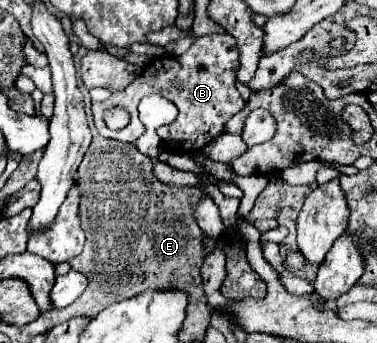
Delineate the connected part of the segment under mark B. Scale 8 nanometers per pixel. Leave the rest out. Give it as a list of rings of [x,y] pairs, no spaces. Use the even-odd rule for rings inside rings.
[[[213,33],[213,35],[199,37],[187,53],[183,53],[179,57],[165,55],[161,59],[151,59],[145,68],[135,78],[135,83],[131,83],[131,87],[127,87],[127,91],[123,91],[123,95],[111,95],[103,103],[93,103],[95,127],[99,129],[99,133],[103,137],[119,139],[125,143],[135,143],[135,139],[145,133],[145,125],[141,123],[139,115],[137,115],[137,105],[143,95],[159,93],[177,105],[179,115],[173,123],[159,127],[157,135],[161,137],[165,149],[179,151],[179,153],[193,153],[193,151],[199,151],[205,145],[209,145],[219,135],[223,135],[227,121],[245,107],[245,101],[241,99],[239,91],[235,89],[237,71],[239,71],[239,49],[237,49],[235,39],[231,39],[231,35],[227,35],[227,33],[223,33],[223,35]],[[109,107],[123,107],[129,113],[129,125],[119,131],[109,129],[103,121],[103,113]]]

